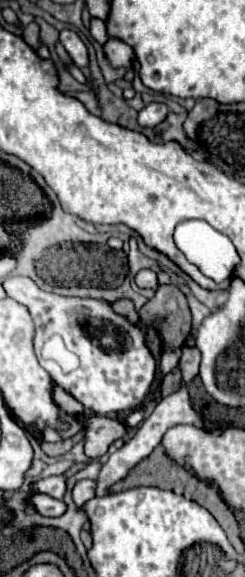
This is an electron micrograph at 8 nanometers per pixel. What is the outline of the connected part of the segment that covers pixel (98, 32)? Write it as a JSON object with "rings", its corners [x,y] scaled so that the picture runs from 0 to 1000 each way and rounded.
{"rings":[[[371,31],[371,45],[363,45],[363,55],[371,62],[404,73],[404,76],[429,76],[437,73],[437,52],[429,52],[429,38],[404,35],[404,31]]]}

